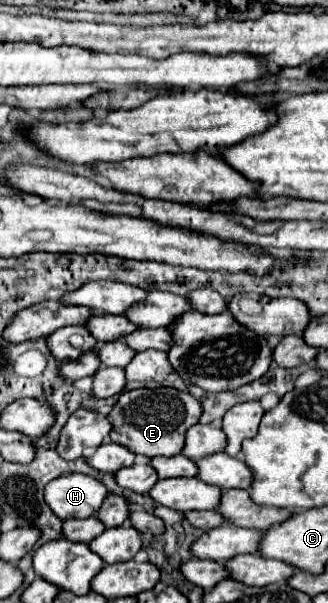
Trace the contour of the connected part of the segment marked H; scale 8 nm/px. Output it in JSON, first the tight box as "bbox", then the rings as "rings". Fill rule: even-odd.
{"bbox":[44,475,106,519],"rings":[[[62,475],[52,479],[44,489],[44,501],[58,519],[92,517],[100,509],[106,487],[90,475]]]}

